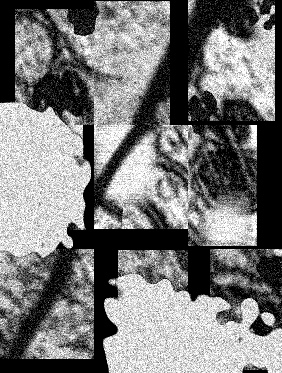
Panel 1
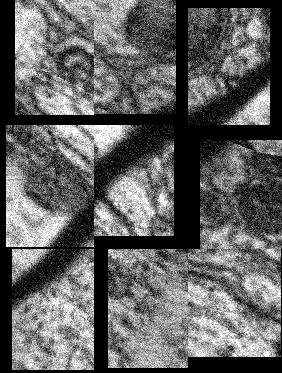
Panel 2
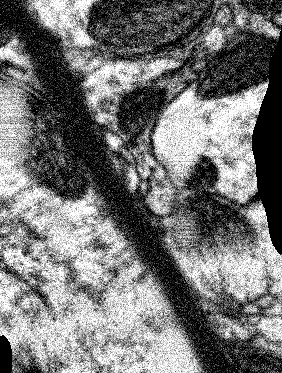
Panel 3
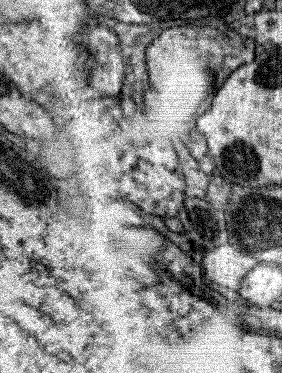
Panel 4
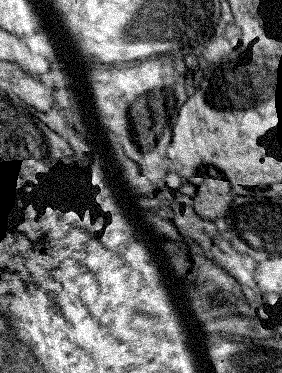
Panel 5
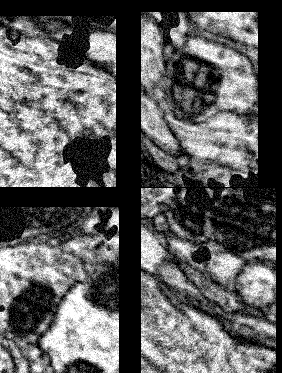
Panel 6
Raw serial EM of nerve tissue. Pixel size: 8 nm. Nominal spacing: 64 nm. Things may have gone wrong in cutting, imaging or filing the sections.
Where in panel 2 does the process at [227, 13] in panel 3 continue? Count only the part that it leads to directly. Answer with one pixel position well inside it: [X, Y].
[238, 35]

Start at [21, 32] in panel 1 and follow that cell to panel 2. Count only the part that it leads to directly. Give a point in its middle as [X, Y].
[22, 26]

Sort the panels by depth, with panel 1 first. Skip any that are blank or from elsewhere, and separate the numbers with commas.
1, 5, 3, 2, 6, 4

